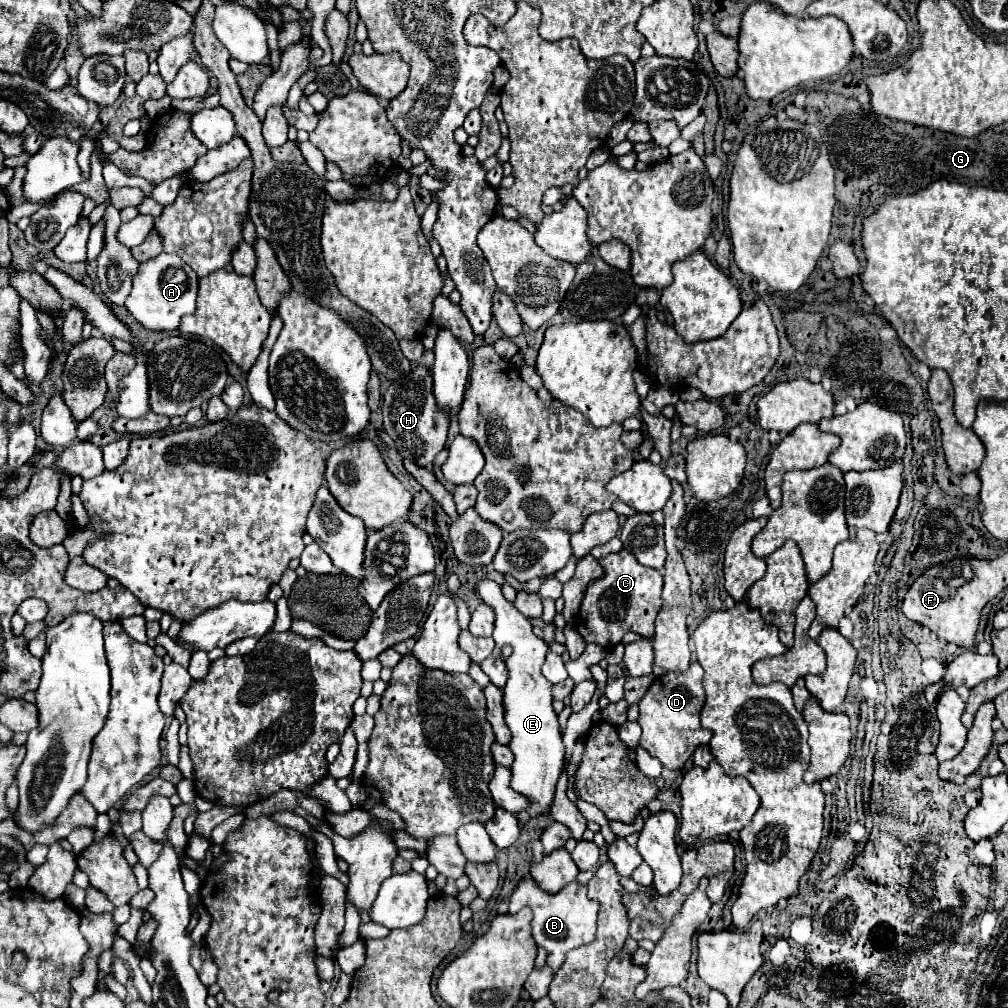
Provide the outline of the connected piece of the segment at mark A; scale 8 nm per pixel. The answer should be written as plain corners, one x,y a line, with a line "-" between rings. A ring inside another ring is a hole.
162,252
148,262
142,262
136,276
130,296
126,298
126,308
130,314
150,330
178,330
180,318
196,310
196,292
198,276
196,272
176,254

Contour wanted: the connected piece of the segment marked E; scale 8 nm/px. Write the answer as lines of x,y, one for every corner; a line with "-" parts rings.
484,578
476,592
480,600
490,606
496,614
494,622
494,642
496,646
510,646
512,654
506,658
508,668
508,684
504,688
504,720
512,732
510,750
514,754
512,764
512,788
524,794
530,802
538,800
542,810
548,812
548,806
554,798
556,780
564,768
564,744
562,732
558,726
558,716
552,708
552,684
542,676
540,668
548,654
548,644
532,632
532,624
520,610
516,610
514,602
506,600
500,584

